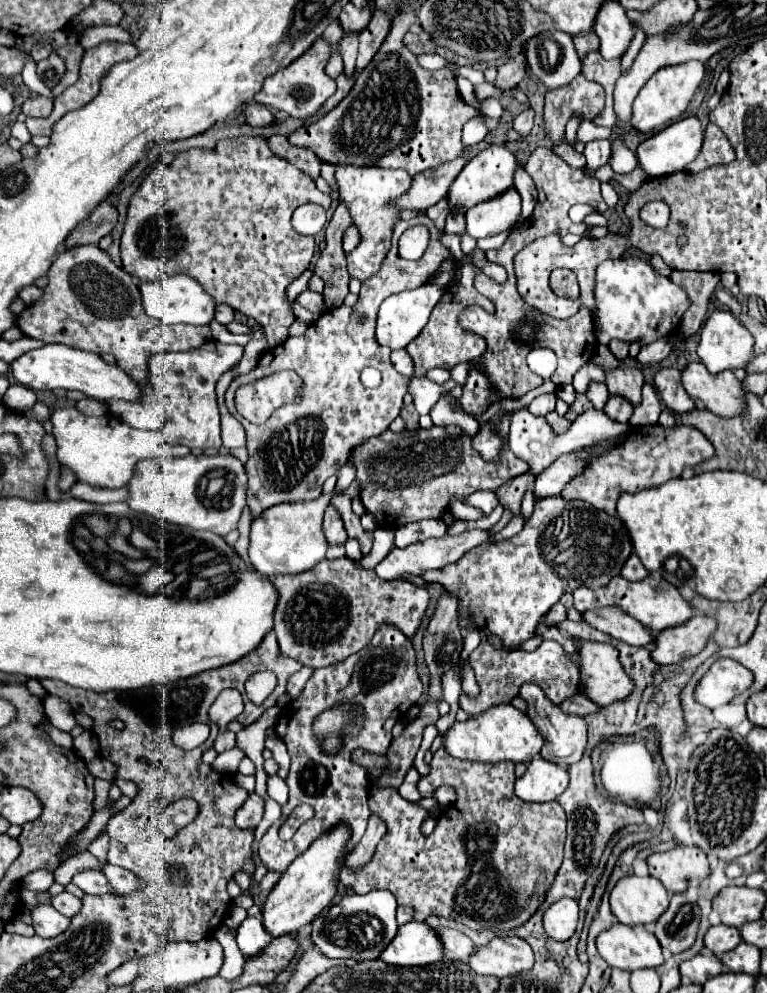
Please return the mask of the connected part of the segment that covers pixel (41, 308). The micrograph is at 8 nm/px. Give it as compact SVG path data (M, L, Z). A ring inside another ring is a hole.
M77 246L67 252L55 256L49 272L47 286L43 296L27 306L21 316L17 316L17 328L29 336L43 342L67 344L71 348L89 350L95 354L113 354L117 358L117 366L123 368L131 378L143 382L143 402L129 404L123 400L111 400L111 414L139 430L159 430L163 426L165 412L157 408L155 392L147 382L149 368L147 362L157 352L185 352L193 350L199 344L193 340L201 340L205 344L211 340L209 326L185 326L185 324L159 324L159 320L151 320L143 312L141 292L123 268L117 268L111 258L97 246Z

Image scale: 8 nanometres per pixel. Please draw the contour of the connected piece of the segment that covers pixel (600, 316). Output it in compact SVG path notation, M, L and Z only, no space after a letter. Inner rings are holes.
M641 258L605 260L595 272L595 330L599 344L607 346L611 340L623 340L627 344L639 342L647 346L663 336L671 336L679 330L681 318L689 308L687 292L673 284L670 278L658 275L650 263Z

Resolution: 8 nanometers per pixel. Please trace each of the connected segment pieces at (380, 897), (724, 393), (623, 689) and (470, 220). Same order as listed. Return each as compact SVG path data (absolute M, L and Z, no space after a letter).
M373 890L369 894L345 896L337 906L327 908L313 920L313 944L329 958L373 960L391 944L397 934L397 900L389 890Z
M693 362L683 370L683 386L693 400L701 402L709 412L717 416L731 418L745 410L747 390L733 372L709 376L701 362Z
M581 642L579 644L581 656L581 682L585 684L585 694L599 706L609 706L613 702L625 700L633 692L633 680L627 676L623 666L619 664L619 652L611 644L597 644L597 642Z
M515 188L497 196L495 200L481 202L475 208L467 210L467 234L475 240L495 236L511 228L521 214L521 196Z

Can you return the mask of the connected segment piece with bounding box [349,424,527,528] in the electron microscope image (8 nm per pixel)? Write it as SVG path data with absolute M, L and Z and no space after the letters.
M453 424L451 426L431 426L429 430L419 428L419 432L413 432L413 434L395 434L395 432L387 430L387 432L383 432L383 436L373 436L363 446L355 448L349 460L355 462L357 478L361 480L363 506L375 514L379 526L383 526L383 520L385 520L385 528L399 528L403 524L417 522L423 518L443 520L453 498L463 502L471 492L497 490L503 482L527 472L527 462L519 460L507 448L507 444L501 448L497 462L485 462L481 458L481 454L473 448L473 438L467 436L467 432L463 432L459 426L453 426Z

